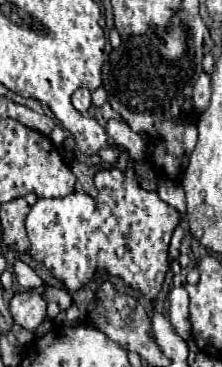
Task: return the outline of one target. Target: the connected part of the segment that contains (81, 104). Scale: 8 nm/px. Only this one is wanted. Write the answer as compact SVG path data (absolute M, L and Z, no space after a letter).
M79 88L75 90L75 94L71 96L71 102L73 106L81 112L81 114L87 114L87 110L91 108L91 92L87 88Z

